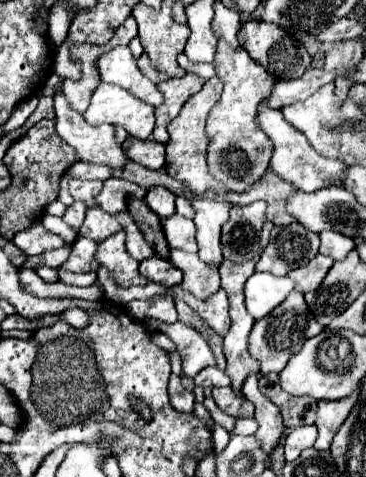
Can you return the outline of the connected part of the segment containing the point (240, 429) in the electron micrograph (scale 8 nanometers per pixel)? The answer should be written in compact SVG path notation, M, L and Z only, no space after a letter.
M236 419L236 427L234 427L234 433L238 435L254 435L256 433L256 421L254 419Z

